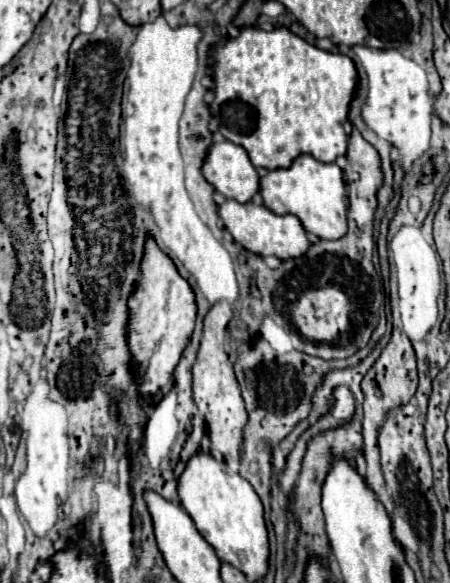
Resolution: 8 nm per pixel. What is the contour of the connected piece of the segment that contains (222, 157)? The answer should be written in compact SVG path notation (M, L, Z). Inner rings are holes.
M232 142L214 144L204 162L204 178L230 200L250 202L260 192L260 176L252 166L248 152Z

